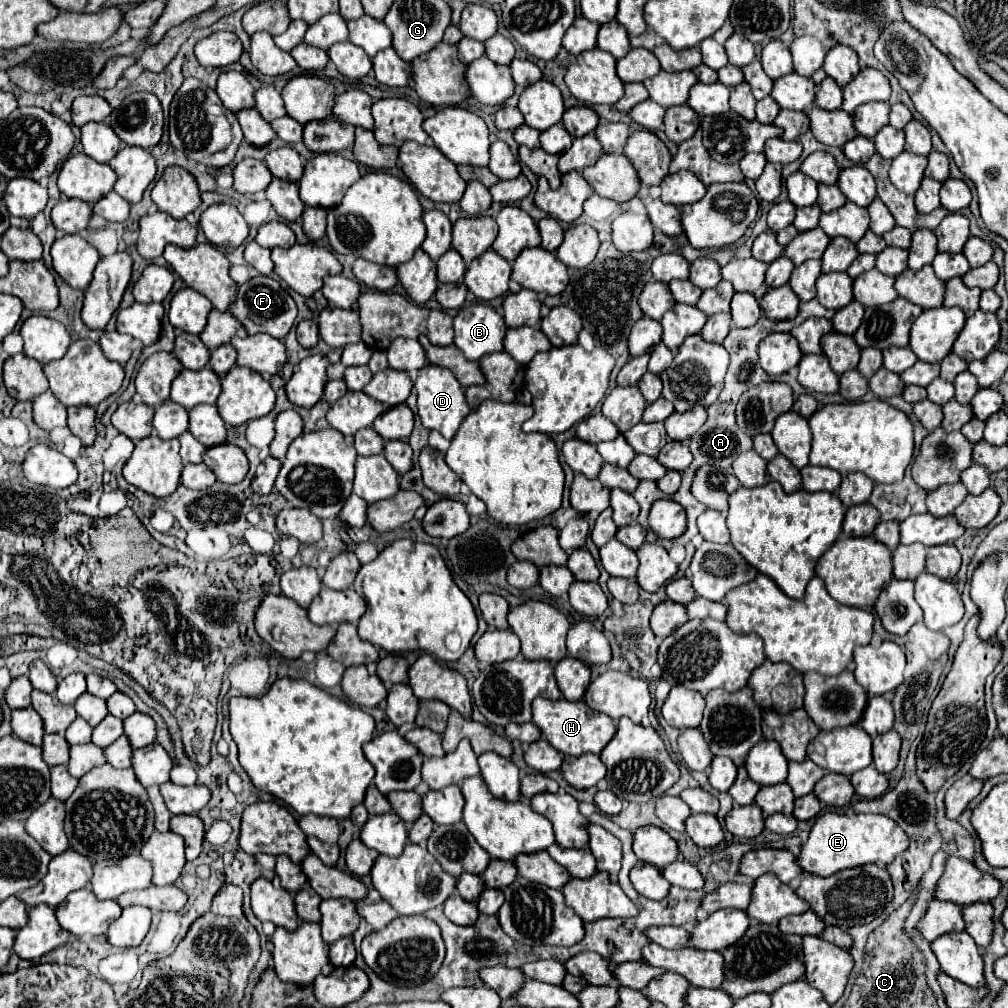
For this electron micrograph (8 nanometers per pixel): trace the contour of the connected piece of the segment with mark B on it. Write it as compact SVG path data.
M476 303L454 317L454 343L466 359L478 361L486 353L502 351L504 319L488 305Z

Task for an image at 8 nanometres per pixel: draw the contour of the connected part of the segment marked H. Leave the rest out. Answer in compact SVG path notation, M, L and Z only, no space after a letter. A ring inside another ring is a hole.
M536 697L532 701L532 713L534 713L532 719L534 725L542 731L548 743L552 743L552 747L556 747L564 755L574 755L574 757L582 753L600 755L616 733L616 723L608 715L590 709L584 701L566 701L566 699L550 701L544 697ZM586 749L598 749L598 751L586 751Z

